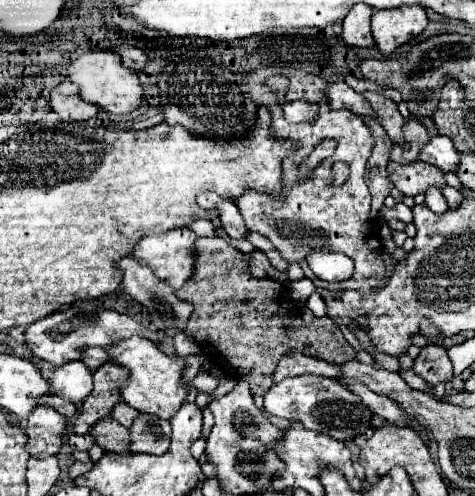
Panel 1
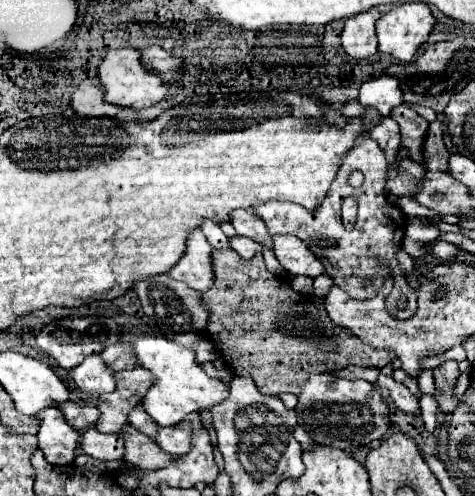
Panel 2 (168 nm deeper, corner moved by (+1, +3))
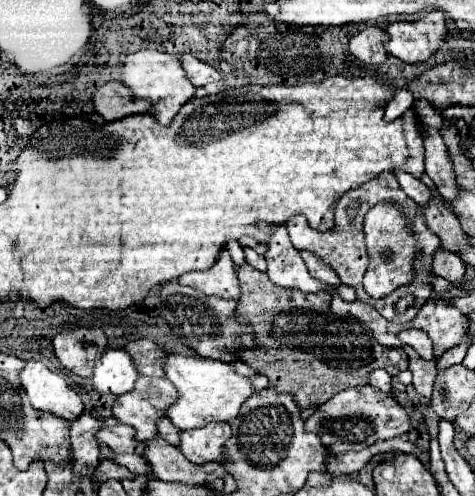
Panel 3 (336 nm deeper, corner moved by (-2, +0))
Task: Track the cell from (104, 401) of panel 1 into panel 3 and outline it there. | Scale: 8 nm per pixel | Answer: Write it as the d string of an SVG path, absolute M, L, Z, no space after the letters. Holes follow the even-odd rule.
M139 377L131 393L121 395L113 405L113 417L119 423L135 427L139 441L157 437L157 421L165 417L165 411L177 401L175 385L161 377Z

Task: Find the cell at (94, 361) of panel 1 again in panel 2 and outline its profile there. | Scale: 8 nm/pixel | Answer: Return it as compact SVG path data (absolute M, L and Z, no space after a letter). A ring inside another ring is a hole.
M118 342L118 344L108 346L106 350L100 352L100 358L114 372L118 372L118 370L130 370L132 366L138 364L136 362L136 356L132 354L130 344L124 344L124 342Z

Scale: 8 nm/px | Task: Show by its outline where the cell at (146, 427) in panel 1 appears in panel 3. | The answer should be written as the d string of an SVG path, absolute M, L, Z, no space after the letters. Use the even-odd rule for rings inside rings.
M229 423L205 425L203 429L181 431L181 453L195 465L223 463L227 457L225 443L231 437Z

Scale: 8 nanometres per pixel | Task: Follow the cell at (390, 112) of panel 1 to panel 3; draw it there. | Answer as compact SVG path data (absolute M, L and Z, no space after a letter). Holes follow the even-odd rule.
M423 127L423 139L425 139L427 175L433 179L433 183L437 185L437 191L441 193L441 197L445 197L445 201L455 201L459 195L459 185L455 181L453 163L441 133L433 127Z

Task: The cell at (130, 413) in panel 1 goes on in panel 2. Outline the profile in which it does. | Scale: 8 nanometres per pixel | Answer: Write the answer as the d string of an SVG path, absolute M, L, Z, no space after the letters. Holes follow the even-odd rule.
M140 404L128 412L128 424L132 424L136 430L140 430L142 434L146 434L146 436L150 436L150 438L152 438L152 434L156 434L156 426L158 426L158 424L144 412L144 408L142 408Z

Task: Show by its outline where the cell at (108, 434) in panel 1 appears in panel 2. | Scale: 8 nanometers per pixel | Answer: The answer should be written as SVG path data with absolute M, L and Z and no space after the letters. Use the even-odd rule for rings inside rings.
M130 424L122 428L120 436L124 438L124 460L136 468L156 470L156 468L172 462L172 458L176 458L172 454L164 454L156 446L156 442L152 442L152 438L140 434Z

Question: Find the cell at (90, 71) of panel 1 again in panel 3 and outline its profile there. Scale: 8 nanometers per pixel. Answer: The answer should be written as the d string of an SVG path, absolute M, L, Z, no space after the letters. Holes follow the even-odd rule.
M143 49L139 53L127 55L127 61L123 65L123 73L121 73L121 81L133 89L133 93L137 97L143 99L151 99L153 103L153 113L159 119L161 125L171 125L173 117L179 113L179 109L193 99L195 95L195 85L189 81L189 77L185 75L181 61L177 55L169 55L169 53L161 53L161 51L151 51L151 49Z

